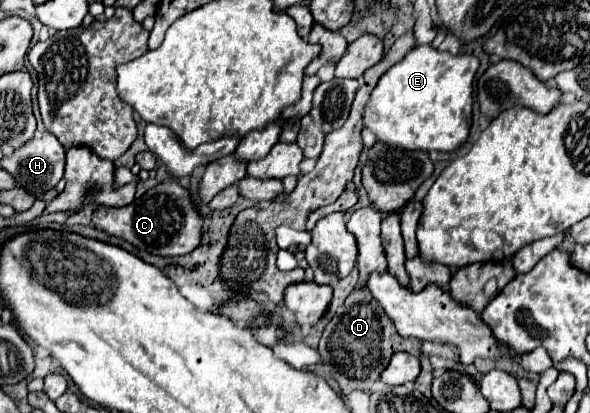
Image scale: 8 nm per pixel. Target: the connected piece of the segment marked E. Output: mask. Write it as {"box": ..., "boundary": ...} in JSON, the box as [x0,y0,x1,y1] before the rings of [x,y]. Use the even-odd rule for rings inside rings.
{"box":[364,45,480,151],"boundary":[[[420,45],[412,49],[398,65],[390,67],[374,87],[368,107],[364,107],[364,127],[370,129],[378,141],[410,151],[456,151],[466,139],[472,125],[472,81],[478,71],[480,61],[472,55],[450,55],[432,49],[430,45]]]}

